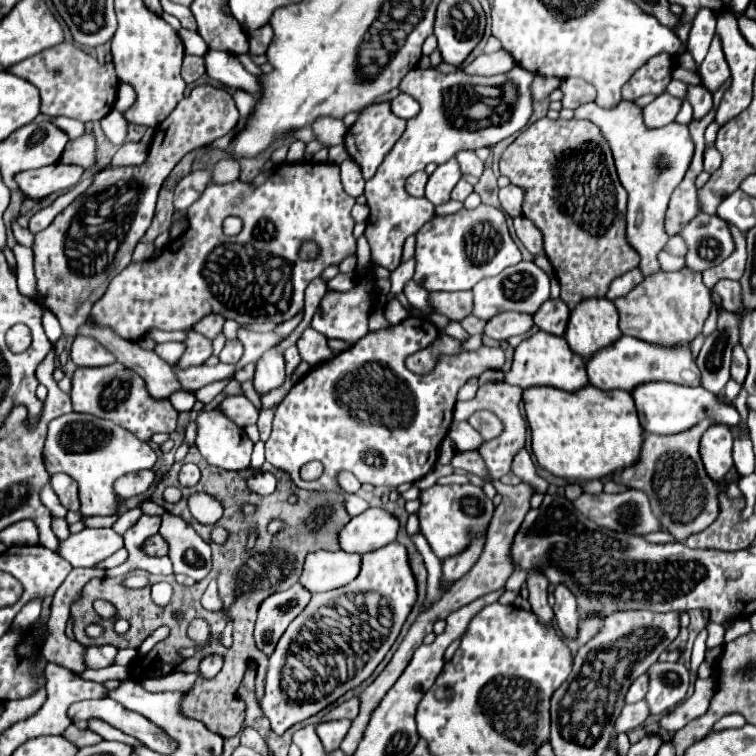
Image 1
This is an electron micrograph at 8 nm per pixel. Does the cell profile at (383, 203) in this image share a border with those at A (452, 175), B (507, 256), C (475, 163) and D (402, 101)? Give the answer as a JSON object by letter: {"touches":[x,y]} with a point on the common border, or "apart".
{"A":{"touches":[429,201]},"B":{"touches":[423,224]},"C":{"touches":[463,150]},"D":{"touches":[416,100]}}

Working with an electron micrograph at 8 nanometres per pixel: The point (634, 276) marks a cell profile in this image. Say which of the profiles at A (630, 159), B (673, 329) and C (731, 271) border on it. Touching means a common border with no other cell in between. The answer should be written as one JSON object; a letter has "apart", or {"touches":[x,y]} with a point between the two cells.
{"A":{"touches":[641,271]},"B":{"touches":[629,290]},"C":"apart"}

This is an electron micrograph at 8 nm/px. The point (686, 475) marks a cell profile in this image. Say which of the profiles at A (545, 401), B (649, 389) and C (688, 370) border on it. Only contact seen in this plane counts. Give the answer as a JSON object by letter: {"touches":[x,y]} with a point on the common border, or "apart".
{"A":{"touches":[633,462]},"B":{"touches":[681,431]},"C":"apart"}

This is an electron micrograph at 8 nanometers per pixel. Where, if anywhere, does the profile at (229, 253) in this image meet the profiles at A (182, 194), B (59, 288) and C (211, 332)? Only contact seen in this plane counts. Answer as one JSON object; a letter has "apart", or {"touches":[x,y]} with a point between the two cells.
{"A":{"touches":[198,197]},"B":{"touches":[107,286]},"C":{"touches":[208,315]}}

